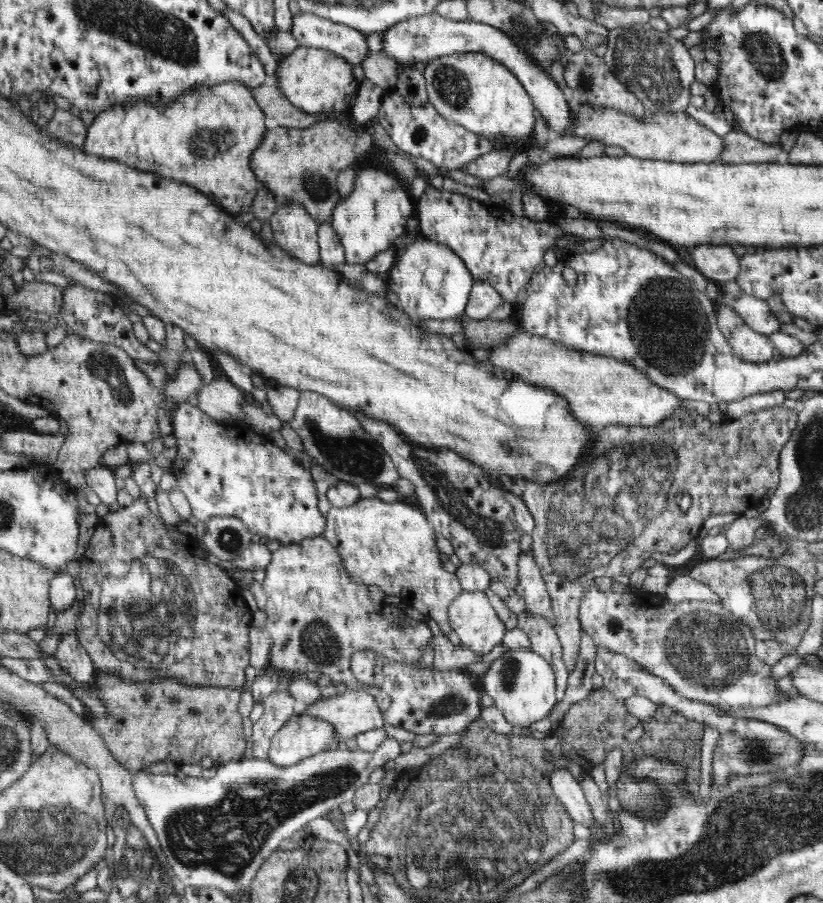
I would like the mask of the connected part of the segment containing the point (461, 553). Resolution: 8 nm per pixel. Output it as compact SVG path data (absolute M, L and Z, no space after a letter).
M364 411L352 413L362 429L373 436L391 456L399 475L414 484L421 511L435 532L450 540L458 558L464 564L479 564L492 579L502 581L508 590L513 590L518 582L519 554L532 552L533 540L530 534L519 528L512 516L513 508L501 489L460 454L452 450L444 452L415 446L406 441L391 424L379 422Z

